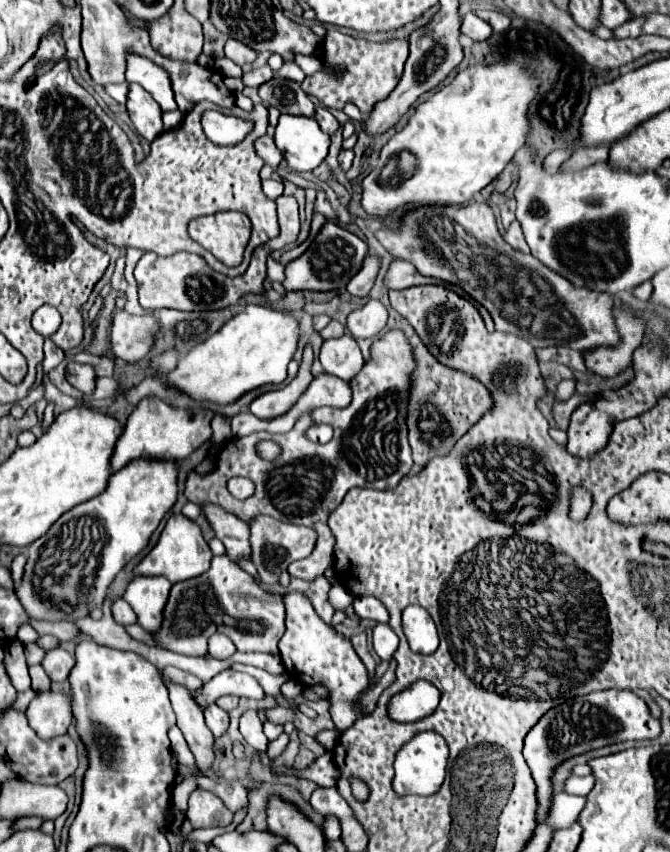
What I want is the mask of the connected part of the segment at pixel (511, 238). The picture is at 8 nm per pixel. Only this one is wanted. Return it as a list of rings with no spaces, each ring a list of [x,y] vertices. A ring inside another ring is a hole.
[[[515,220],[515,222],[509,226],[509,230],[505,232],[505,242],[511,244],[513,248],[517,248],[517,250],[529,254],[529,246],[527,246],[527,242],[525,242],[525,238],[523,238],[523,232],[521,232],[521,226],[519,226],[517,220]]]

